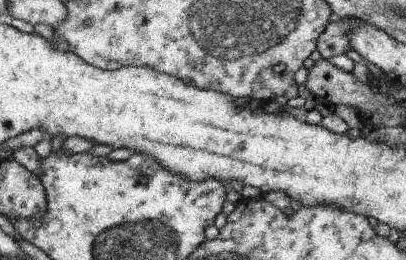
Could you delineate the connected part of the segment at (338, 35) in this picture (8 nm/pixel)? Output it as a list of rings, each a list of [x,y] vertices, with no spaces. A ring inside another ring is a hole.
[[[355,18],[330,19],[326,23],[324,31],[317,38],[315,44],[315,50],[320,54],[321,58],[326,60],[329,57],[344,54],[345,51],[350,50],[345,34],[355,21]]]

